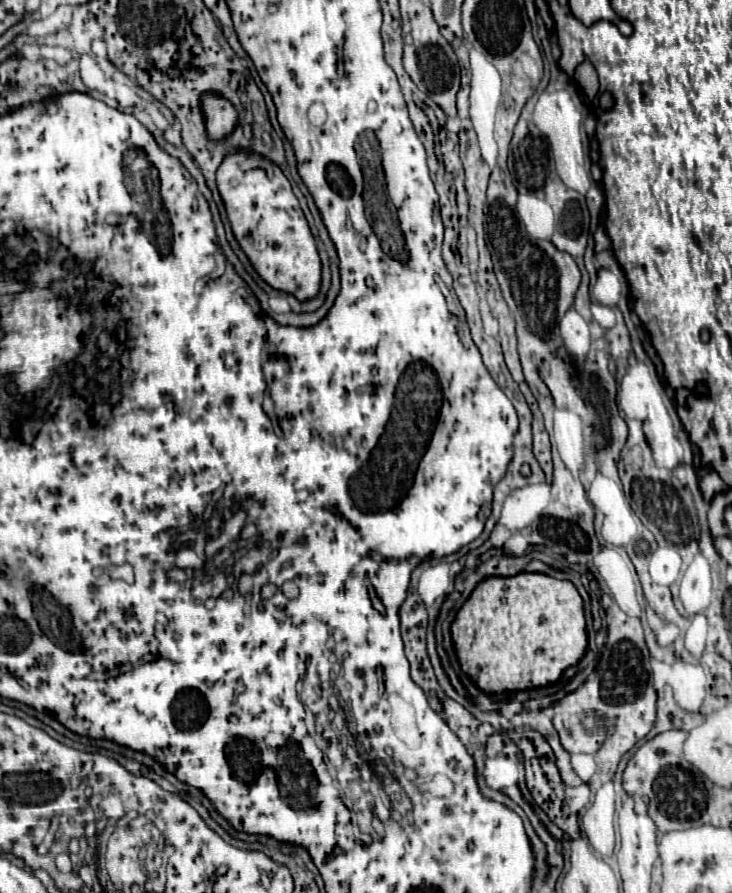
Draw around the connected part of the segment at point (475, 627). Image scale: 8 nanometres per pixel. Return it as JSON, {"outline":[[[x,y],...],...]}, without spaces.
{"outline":[[[521,572],[515,574],[511,578],[487,578],[483,582],[479,582],[479,586],[471,592],[469,600],[461,606],[461,610],[457,612],[457,620],[451,626],[453,632],[453,642],[455,642],[455,650],[457,650],[457,658],[461,664],[461,670],[471,676],[471,680],[487,694],[499,694],[499,692],[514,692],[520,690],[532,690],[539,686],[547,686],[555,680],[559,680],[559,676],[573,664],[577,664],[587,650],[587,632],[585,632],[585,614],[583,614],[583,600],[577,592],[577,588],[567,582],[567,580],[557,580],[551,578],[547,574],[533,574],[533,572]]]}

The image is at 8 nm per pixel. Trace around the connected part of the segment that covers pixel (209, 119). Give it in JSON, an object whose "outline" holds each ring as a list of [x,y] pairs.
{"outline":[[[201,94],[201,114],[207,126],[207,136],[213,142],[225,140],[239,126],[237,108],[221,94]]]}

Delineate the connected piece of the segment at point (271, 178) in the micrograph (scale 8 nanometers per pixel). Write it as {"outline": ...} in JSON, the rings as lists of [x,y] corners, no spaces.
{"outline":[[[251,156],[251,160],[223,160],[217,170],[217,188],[235,240],[257,274],[271,288],[287,292],[299,302],[315,298],[321,286],[321,258],[299,200],[281,168],[261,162],[257,156]]]}

